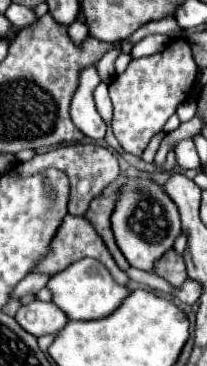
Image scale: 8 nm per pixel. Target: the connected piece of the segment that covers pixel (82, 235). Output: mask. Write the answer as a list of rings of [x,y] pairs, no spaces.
[[[68,215],[68,217],[64,219],[64,223],[60,225],[60,229],[58,229],[54,241],[52,241],[50,253],[34,267],[34,271],[38,271],[38,273],[60,273],[62,269],[66,269],[66,267],[72,265],[74,261],[80,261],[80,259],[84,259],[84,257],[92,257],[92,259],[102,261],[102,263],[108,267],[108,271],[112,273],[112,277],[116,279],[116,283],[126,285],[126,283],[128,283],[128,275],[116,265],[116,261],[112,259],[110,251],[108,251],[106,245],[100,243],[100,241],[102,241],[102,237],[96,233],[96,229],[92,227],[92,223],[90,223],[88,219]]]

